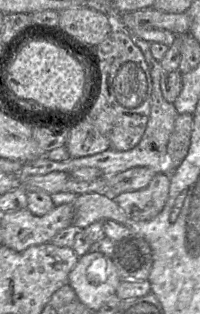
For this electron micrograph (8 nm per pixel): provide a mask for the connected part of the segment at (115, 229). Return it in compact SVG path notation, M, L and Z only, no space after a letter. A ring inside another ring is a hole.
M113 220L102 222L105 237L114 245L112 261L122 280L146 280L153 258L149 244L126 226Z

